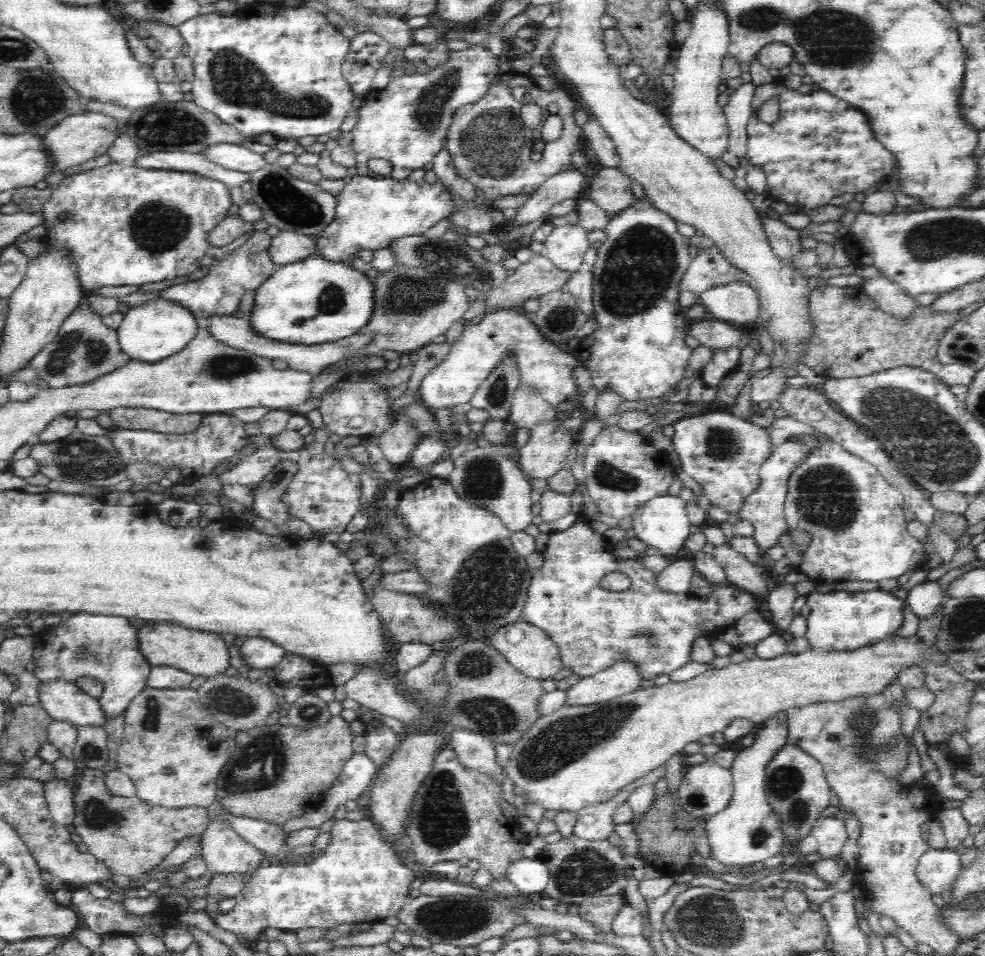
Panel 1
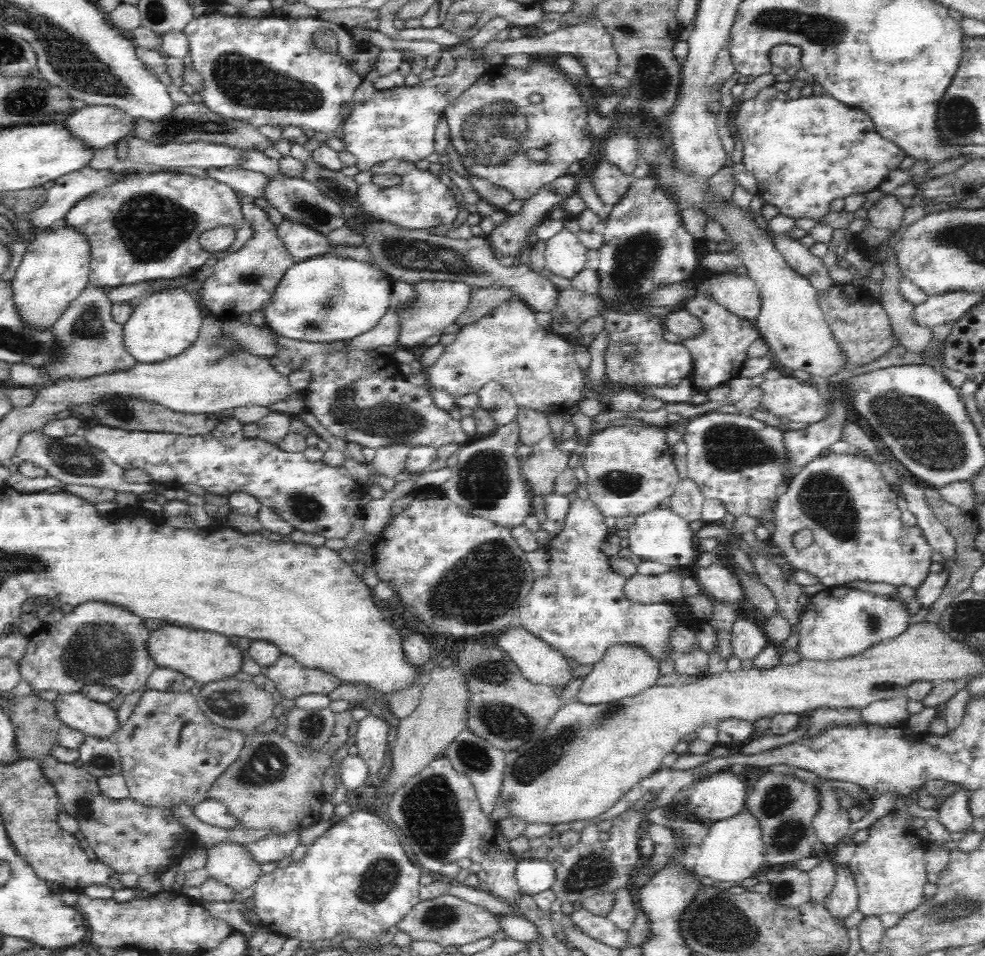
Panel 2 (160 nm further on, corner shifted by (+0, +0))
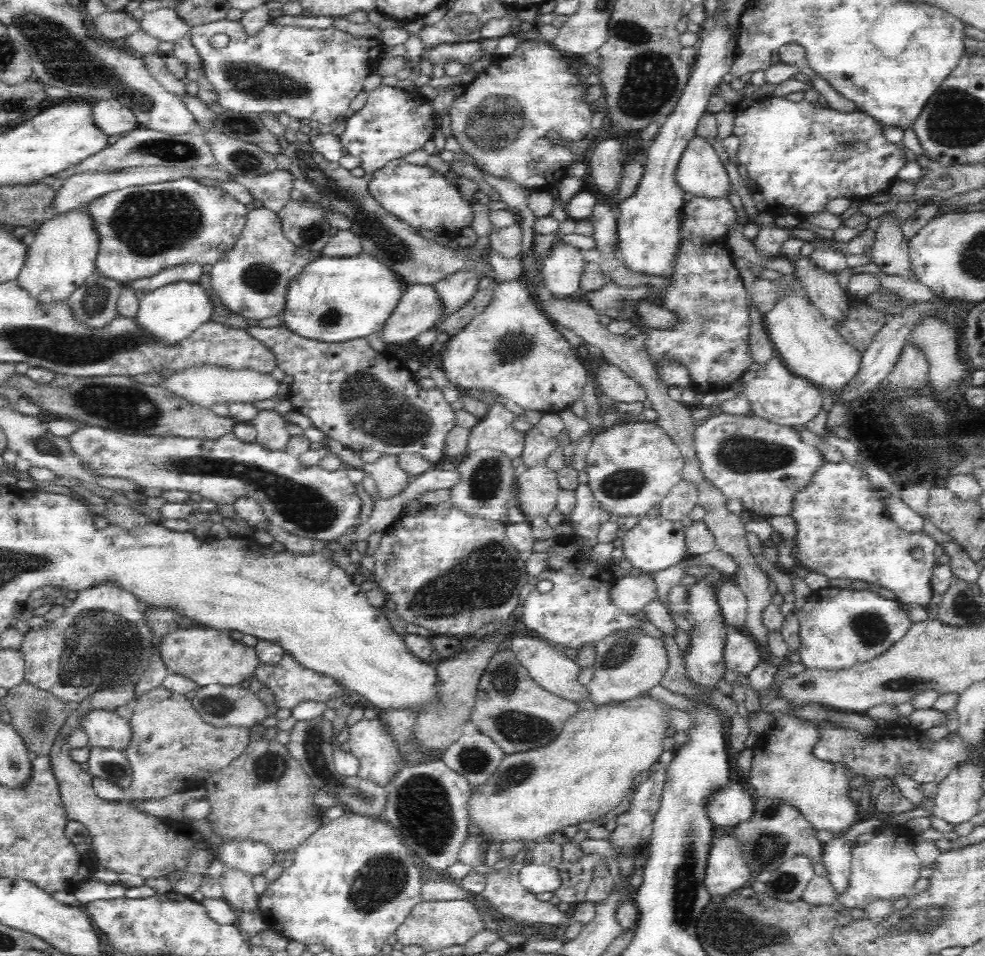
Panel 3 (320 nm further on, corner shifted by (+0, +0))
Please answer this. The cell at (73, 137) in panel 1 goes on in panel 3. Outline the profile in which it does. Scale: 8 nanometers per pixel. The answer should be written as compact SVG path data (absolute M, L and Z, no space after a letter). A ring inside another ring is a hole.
M114 98L94 102L94 121L108 136L124 135L140 126L132 110Z

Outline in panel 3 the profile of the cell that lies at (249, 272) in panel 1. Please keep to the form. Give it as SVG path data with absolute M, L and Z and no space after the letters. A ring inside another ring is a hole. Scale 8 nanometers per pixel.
M264 207L255 208L247 212L245 228L236 244L225 252L216 264L207 268L211 276L211 289L228 310L240 314L247 320L252 318L261 321L264 318L276 318L284 314L289 282L301 273L307 264L318 260L320 256L323 254L298 248L286 238L278 213Z

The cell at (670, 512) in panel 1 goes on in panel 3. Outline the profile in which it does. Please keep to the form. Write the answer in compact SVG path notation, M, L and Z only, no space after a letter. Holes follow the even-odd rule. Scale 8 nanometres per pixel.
M641 517L638 524L627 530L622 538L622 550L625 559L632 564L632 569L644 574L654 574L667 570L688 558L686 543L684 542L684 526L678 522L664 520L657 517Z

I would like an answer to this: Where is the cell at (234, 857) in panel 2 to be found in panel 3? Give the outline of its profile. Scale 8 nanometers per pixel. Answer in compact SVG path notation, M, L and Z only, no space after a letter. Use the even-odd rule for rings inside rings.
M225 869L219 878L223 888L223 900L237 913L259 912L259 895L252 888L252 877L246 872Z

